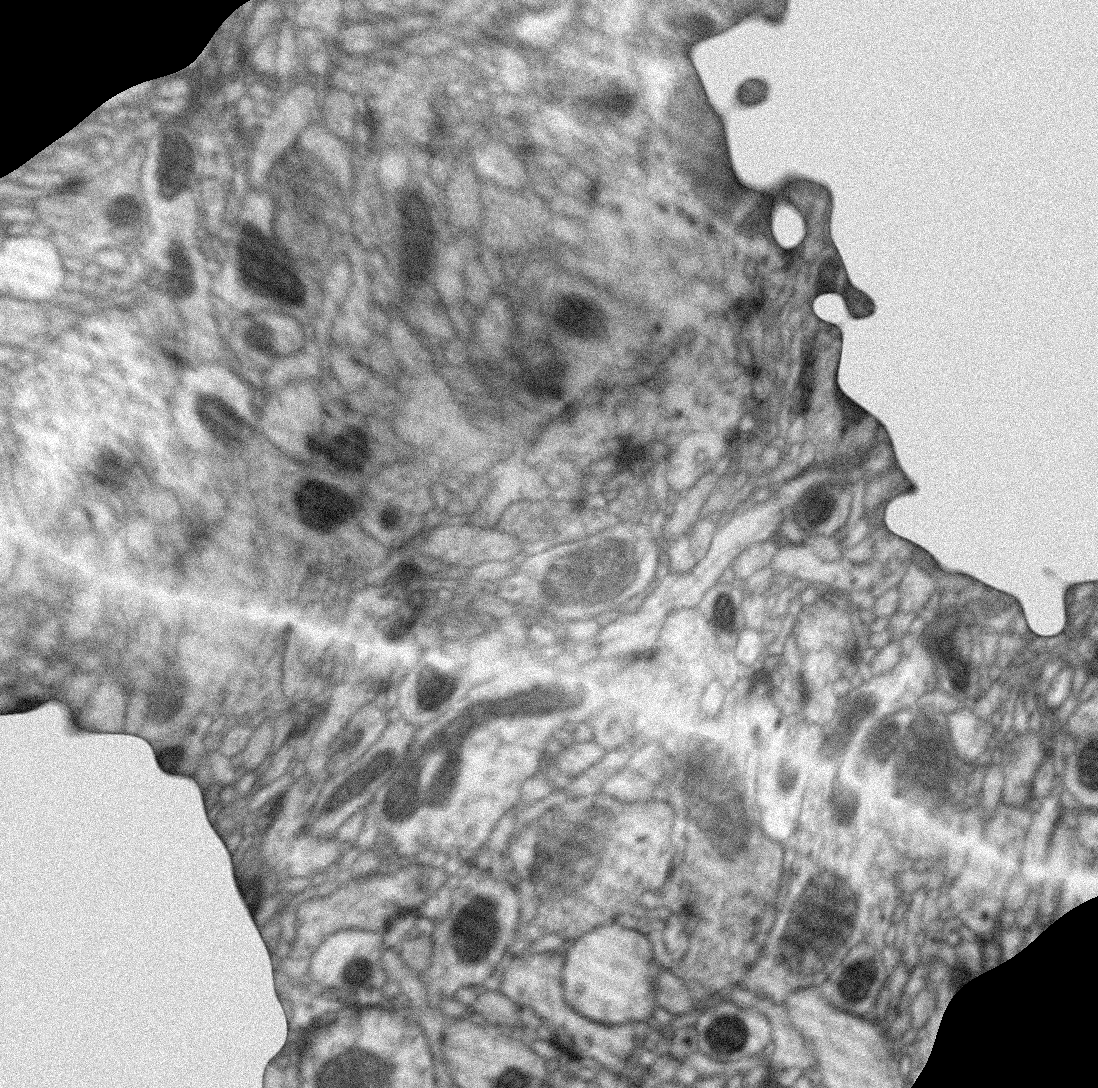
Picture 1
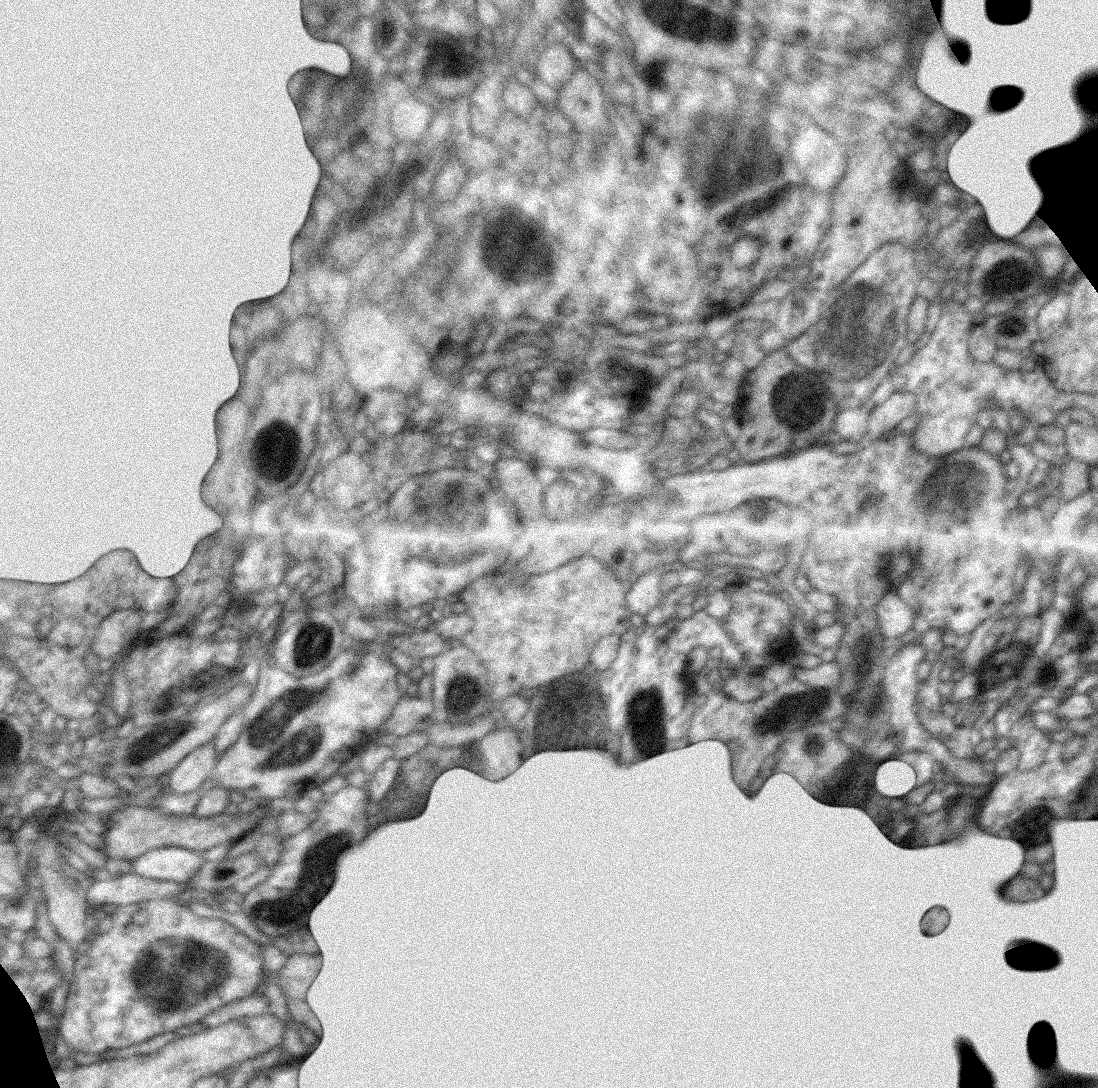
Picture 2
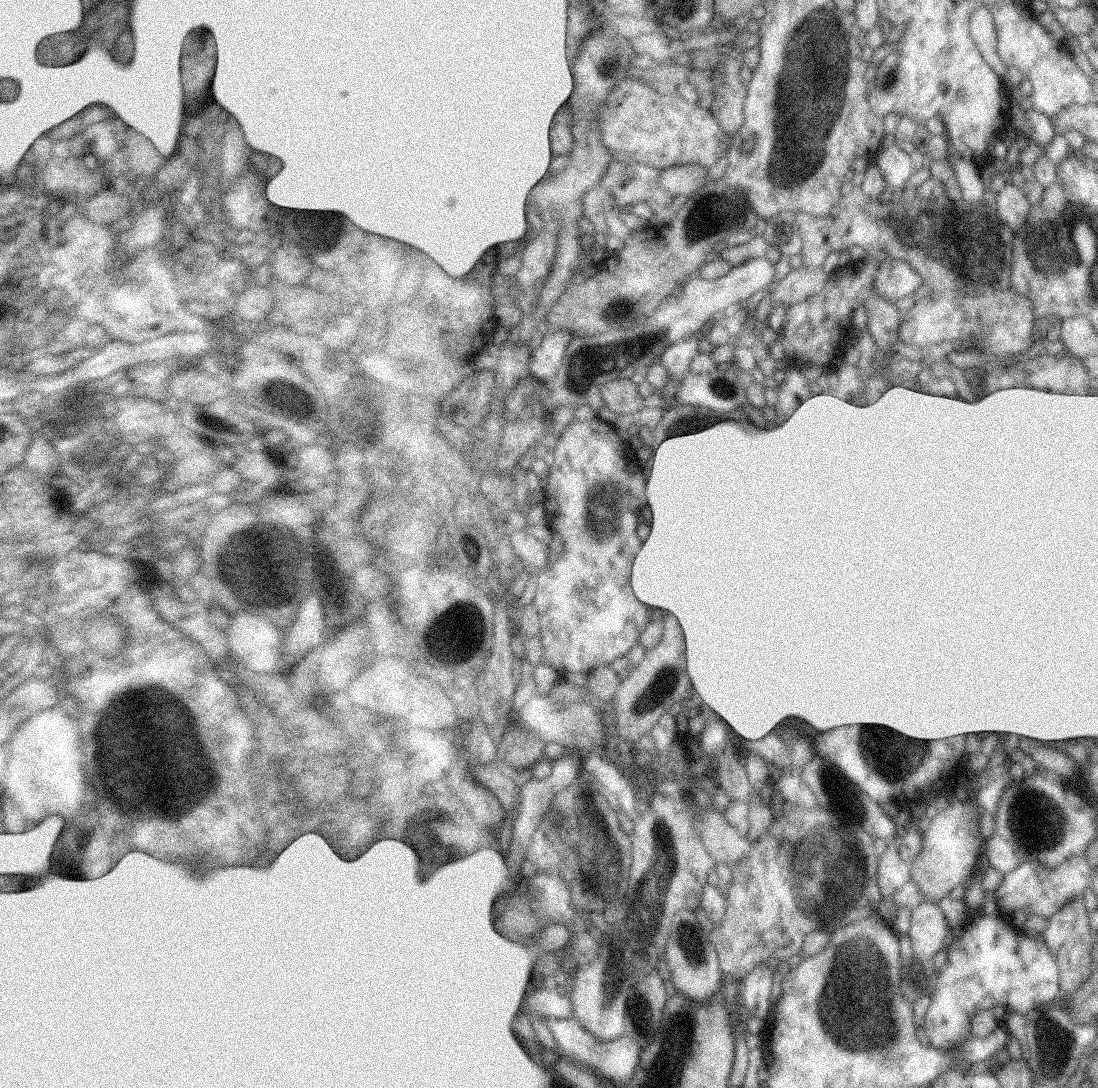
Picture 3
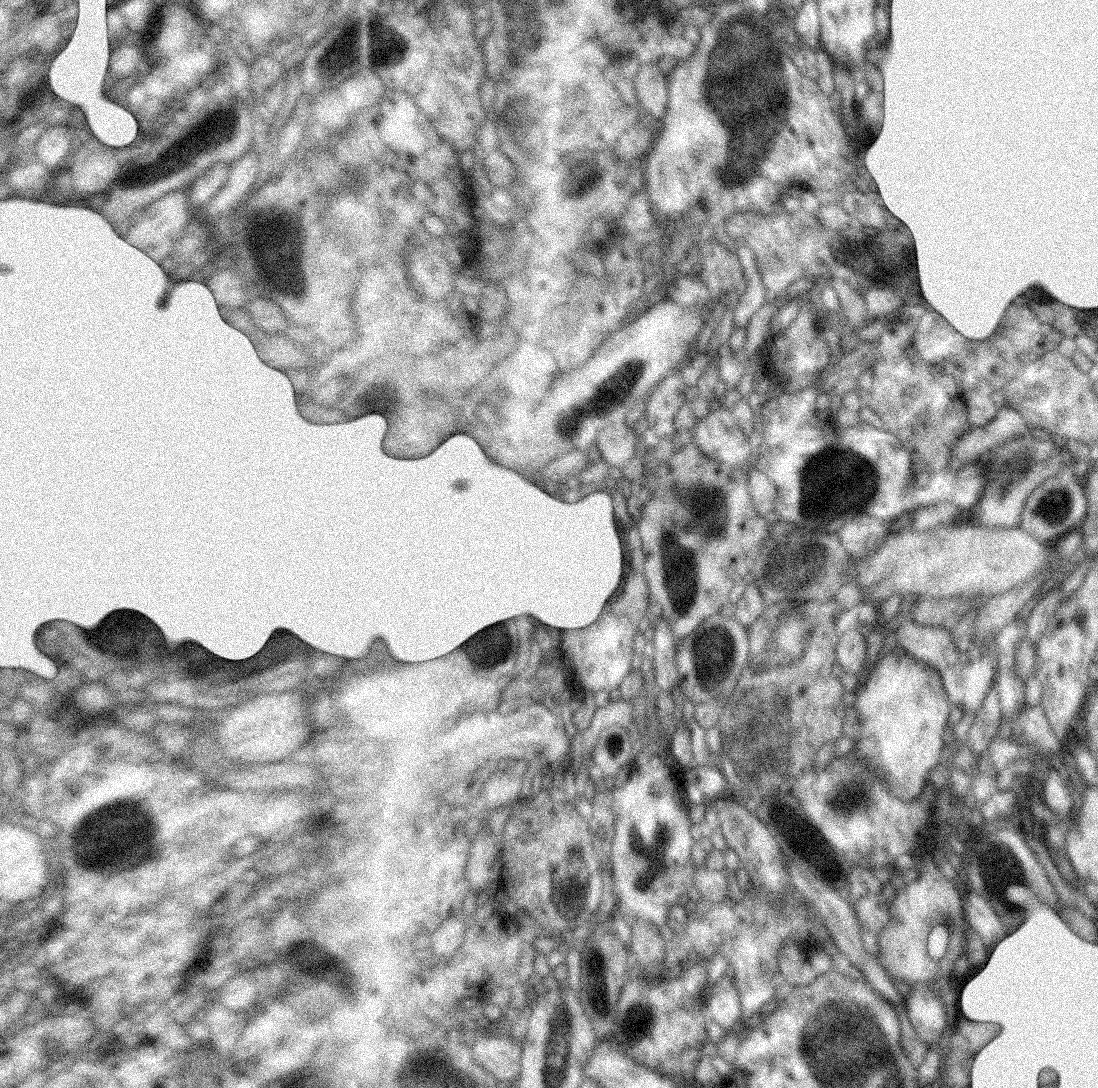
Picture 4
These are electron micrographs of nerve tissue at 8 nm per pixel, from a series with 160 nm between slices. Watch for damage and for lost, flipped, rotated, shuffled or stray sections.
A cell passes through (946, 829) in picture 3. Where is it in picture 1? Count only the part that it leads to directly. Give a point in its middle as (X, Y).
(495, 1073)

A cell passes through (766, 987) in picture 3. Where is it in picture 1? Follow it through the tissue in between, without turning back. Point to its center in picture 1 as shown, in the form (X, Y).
(345, 961)

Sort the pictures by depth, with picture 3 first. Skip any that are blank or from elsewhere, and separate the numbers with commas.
3, 4, 2, 1

